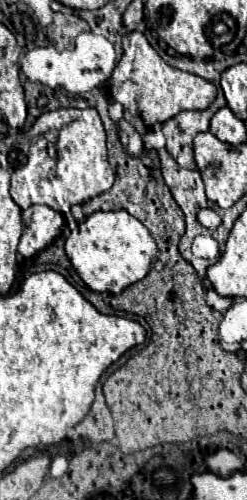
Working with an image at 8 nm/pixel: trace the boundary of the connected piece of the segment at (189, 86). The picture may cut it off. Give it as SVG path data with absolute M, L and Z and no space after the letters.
M133 31L133 33L123 35L123 49L125 53L111 75L111 97L113 101L121 103L131 115L133 115L133 101L135 101L137 103L135 115L141 115L147 127L155 123L165 123L177 113L187 111L187 109L203 111L215 101L217 97L215 85L211 85L209 81L197 75L191 75L191 73L185 73L167 65L159 57L159 53L149 45L143 33Z

